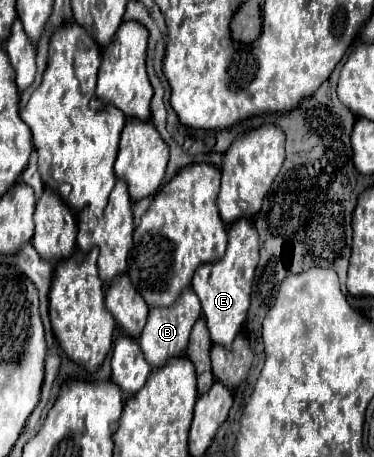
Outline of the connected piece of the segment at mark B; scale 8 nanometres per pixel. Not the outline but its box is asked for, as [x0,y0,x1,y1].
[138,288,200,370]

